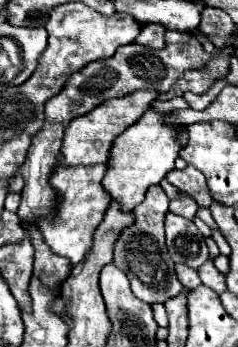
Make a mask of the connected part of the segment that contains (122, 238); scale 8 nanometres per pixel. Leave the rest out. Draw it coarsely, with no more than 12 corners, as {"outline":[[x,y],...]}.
{"outline":[[151,186],[115,242],[115,266],[147,304],[181,294],[165,246],[169,198]]}

